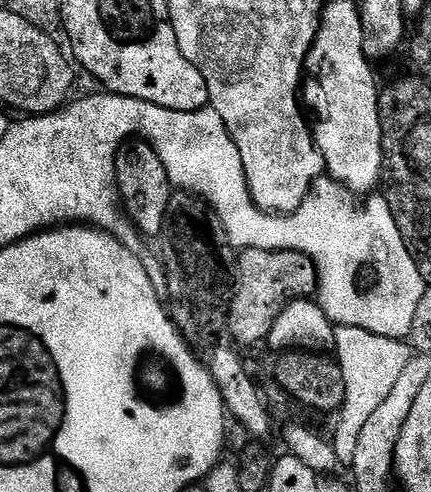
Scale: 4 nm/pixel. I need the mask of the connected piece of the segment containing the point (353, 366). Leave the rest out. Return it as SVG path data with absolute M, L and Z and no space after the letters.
M340 326L333 335L335 360L343 371L343 383L347 387L345 402L341 405L336 418L337 430L331 436L331 444L338 462L342 466L352 466L355 459L355 446L359 443L359 434L369 422L371 415L387 399L387 394L395 388L399 375L407 368L407 363L415 353L404 340L395 337L375 335L359 327Z

